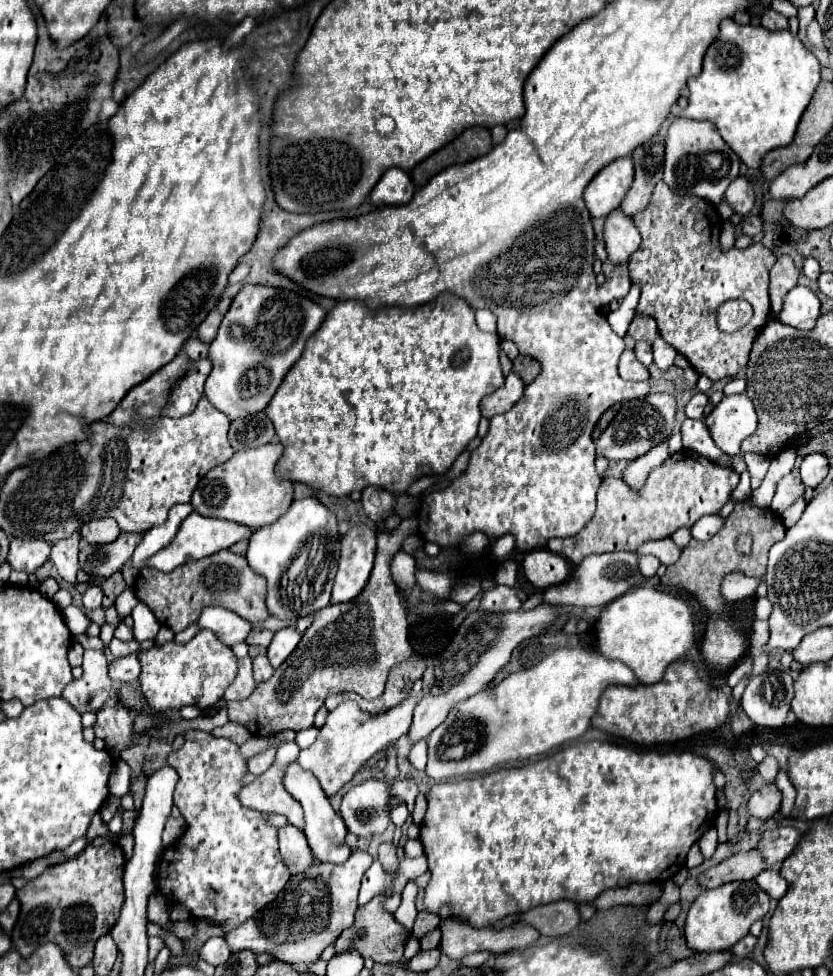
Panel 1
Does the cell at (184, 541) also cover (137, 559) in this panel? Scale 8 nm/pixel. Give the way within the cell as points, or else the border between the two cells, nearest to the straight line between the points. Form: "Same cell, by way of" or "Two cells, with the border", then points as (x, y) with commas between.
Two cells, with the border (143, 566), (150, 557), (163, 551), (164, 547), (168, 547), (172, 543), (184, 519), (194, 511)

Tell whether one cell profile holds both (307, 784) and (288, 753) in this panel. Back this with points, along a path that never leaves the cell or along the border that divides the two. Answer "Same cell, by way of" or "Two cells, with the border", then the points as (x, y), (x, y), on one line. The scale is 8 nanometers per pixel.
Two cells, with the border (296, 762), (292, 763), (285, 772), (284, 787), (286, 791), (295, 796), (303, 807), (304, 828), (302, 830)

